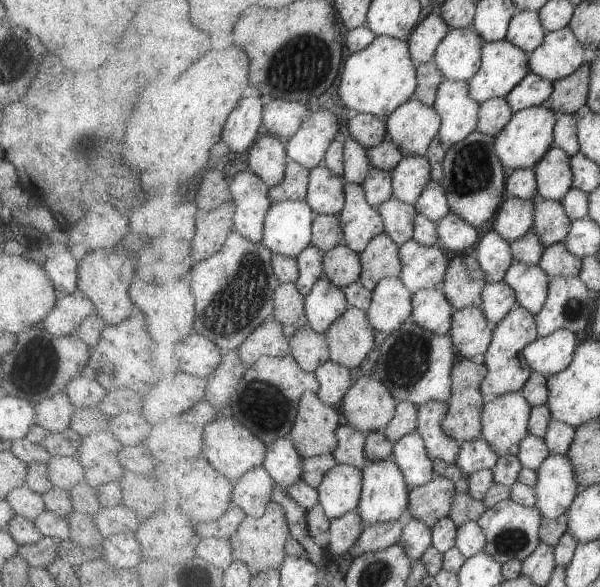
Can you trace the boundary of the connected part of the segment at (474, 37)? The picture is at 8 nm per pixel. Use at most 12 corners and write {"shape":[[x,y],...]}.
{"shape":[[452,29],[435,62],[446,79],[469,81],[483,63],[485,40]]}

